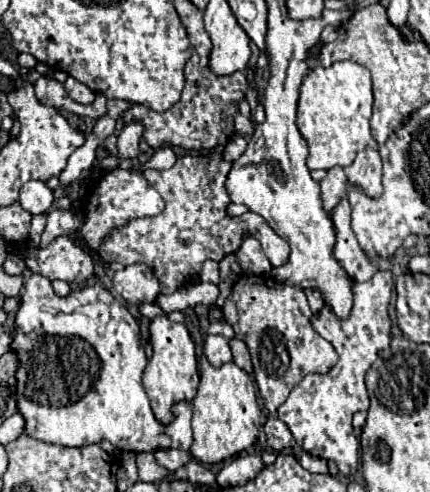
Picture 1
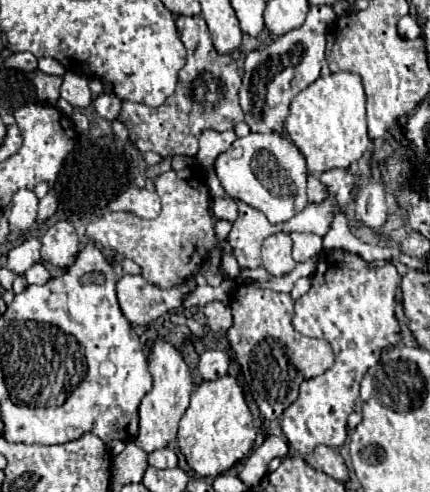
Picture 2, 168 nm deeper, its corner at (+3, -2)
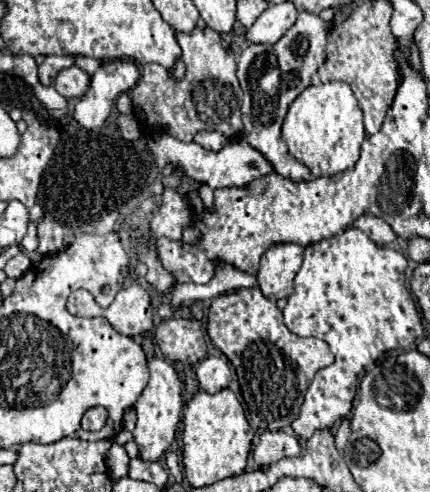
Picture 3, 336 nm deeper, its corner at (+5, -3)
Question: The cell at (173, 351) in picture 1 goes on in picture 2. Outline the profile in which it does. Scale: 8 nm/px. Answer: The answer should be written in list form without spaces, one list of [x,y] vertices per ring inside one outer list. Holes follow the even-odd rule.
[[[158,338],[152,346],[152,354],[148,358],[148,370],[152,374],[154,386],[142,398],[142,404],[138,410],[140,412],[140,430],[138,430],[138,438],[134,442],[146,452],[154,452],[158,448],[166,448],[170,442],[176,440],[178,422],[188,408],[194,384],[192,384],[192,374],[190,374],[188,364],[184,362],[182,352],[174,344],[170,344],[162,338]]]

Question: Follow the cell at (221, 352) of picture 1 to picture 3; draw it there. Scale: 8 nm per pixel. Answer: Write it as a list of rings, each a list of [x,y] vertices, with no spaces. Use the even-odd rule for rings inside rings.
[[[206,357],[198,363],[196,375],[200,381],[200,389],[206,393],[216,393],[228,387],[230,383],[230,367],[220,357]]]

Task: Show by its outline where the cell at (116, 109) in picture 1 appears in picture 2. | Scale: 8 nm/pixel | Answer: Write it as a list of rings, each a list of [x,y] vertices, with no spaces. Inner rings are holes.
[[[102,94],[94,100],[94,108],[120,108],[120,100],[114,94]]]

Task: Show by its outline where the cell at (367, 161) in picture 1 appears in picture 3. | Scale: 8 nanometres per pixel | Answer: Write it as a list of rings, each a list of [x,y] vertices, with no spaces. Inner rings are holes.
[[[362,215],[360,219],[356,219],[354,227],[360,227],[378,245],[388,245],[398,239],[398,235],[392,231],[392,227],[388,223],[384,223],[384,219],[374,217],[374,215]]]

